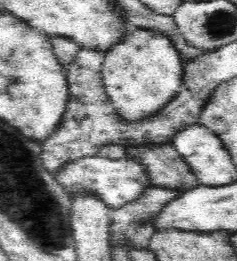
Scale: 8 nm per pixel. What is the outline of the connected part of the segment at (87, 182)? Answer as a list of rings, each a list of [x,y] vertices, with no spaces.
[[[127,155],[121,159],[108,159],[94,156],[85,160],[80,160],[75,164],[70,164],[59,175],[55,175],[67,190],[73,191],[95,191],[100,197],[115,209],[121,209],[127,204],[141,200],[145,193],[153,188],[150,168],[142,161],[142,157],[130,157]]]

